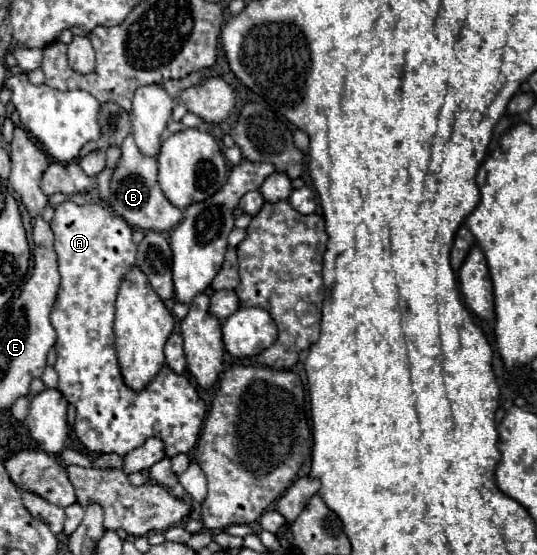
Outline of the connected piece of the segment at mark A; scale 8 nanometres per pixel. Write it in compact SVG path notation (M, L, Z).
M64 202L56 206L56 214L50 226L54 232L54 248L58 254L58 266L62 276L58 300L50 314L50 322L58 334L58 340L54 344L58 352L54 370L58 372L58 390L76 408L74 432L78 440L94 454L124 456L130 450L142 446L148 438L160 438L164 442L164 452L168 458L174 458L176 454L188 454L198 442L198 434L206 416L206 404L200 398L198 388L188 376L176 374L174 370L170 370L170 366L164 364L158 378L148 382L142 390L132 390L124 382L114 348L114 302L118 286L122 276L136 262L136 244L132 242L132 228L124 218L112 214L110 206L78 206L74 202Z

